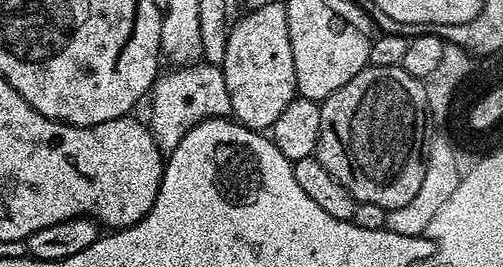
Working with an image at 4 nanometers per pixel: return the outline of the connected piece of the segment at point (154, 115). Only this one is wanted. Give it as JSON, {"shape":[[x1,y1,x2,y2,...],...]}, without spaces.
{"shape":[[217,63,190,64,187,68,178,68,175,72,168,73,167,76,166,73,159,75,148,93,148,104,149,100,150,120,148,119,148,127,151,134,154,135,156,146,163,154,169,154,178,145,180,138,184,138,184,134,188,134,188,130,192,130,192,126,196,126,202,120,226,118,231,115,228,86,224,82,222,69]]}

